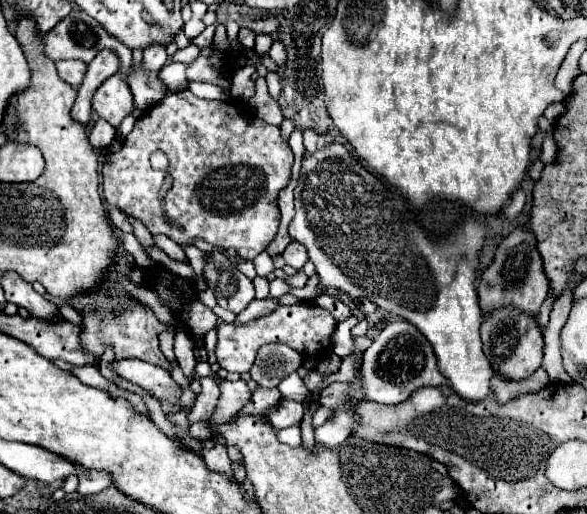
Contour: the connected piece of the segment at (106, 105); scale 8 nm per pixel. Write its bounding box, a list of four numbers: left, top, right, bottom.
[91,73,133,129]

